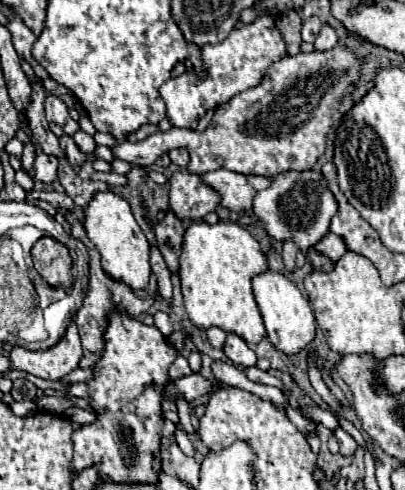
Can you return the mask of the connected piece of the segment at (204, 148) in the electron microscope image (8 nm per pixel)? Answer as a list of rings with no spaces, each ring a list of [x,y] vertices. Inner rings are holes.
[[[333,47],[325,53],[313,51],[313,53],[297,53],[297,55],[285,55],[283,59],[275,61],[261,83],[257,87],[245,89],[227,103],[219,105],[215,109],[215,115],[205,131],[191,131],[191,129],[179,129],[171,127],[171,131],[157,131],[149,135],[145,141],[139,143],[129,143],[123,141],[117,147],[113,147],[115,157],[137,165],[137,167],[151,167],[163,153],[169,153],[173,149],[187,149],[189,151],[189,173],[203,175],[207,171],[217,171],[217,169],[229,169],[235,173],[243,175],[265,175],[265,177],[275,177],[279,173],[287,171],[309,171],[315,167],[317,159],[325,151],[325,137],[331,127],[331,117],[333,117],[333,107],[339,101],[341,95],[345,95],[353,81],[359,77],[359,67],[361,59],[357,59],[351,49],[347,47]]]

